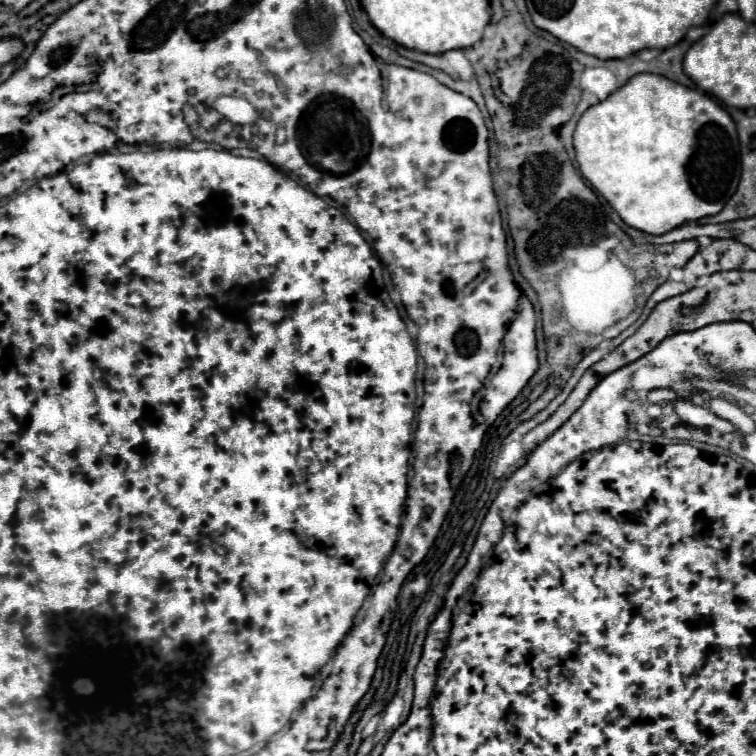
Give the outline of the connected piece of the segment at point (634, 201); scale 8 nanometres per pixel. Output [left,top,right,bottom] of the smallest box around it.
[574,74,740,234]

